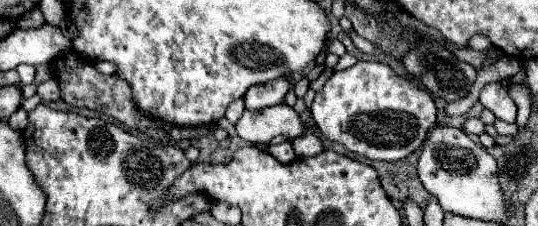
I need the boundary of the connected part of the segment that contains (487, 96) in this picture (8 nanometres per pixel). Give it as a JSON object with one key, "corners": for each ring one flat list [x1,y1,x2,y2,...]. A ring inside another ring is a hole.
{"corners":[[488,83,480,91,480,103,490,109,498,119,506,123,516,123,516,105,502,83]]}

